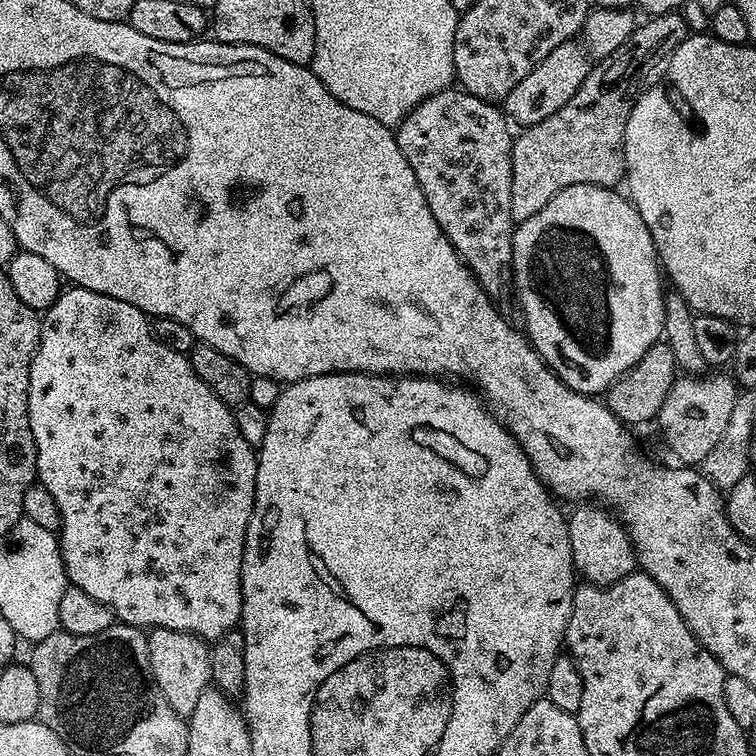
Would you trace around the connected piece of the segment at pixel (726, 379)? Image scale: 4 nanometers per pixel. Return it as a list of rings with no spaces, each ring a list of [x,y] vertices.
[[[681,375],[670,386],[670,394],[666,394],[666,402],[662,402],[662,410],[658,417],[660,432],[668,443],[668,448],[677,456],[684,466],[700,466],[710,450],[718,444],[729,425],[730,414],[738,395],[738,385],[731,375],[712,376]]]

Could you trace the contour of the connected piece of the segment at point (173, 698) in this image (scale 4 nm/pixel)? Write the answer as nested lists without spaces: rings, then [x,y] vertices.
[[[165,628],[151,629],[147,638],[151,678],[166,698],[166,702],[170,702],[178,715],[186,718],[192,713],[194,706],[198,706],[198,698],[202,698],[204,691],[212,684],[209,645],[189,632]]]

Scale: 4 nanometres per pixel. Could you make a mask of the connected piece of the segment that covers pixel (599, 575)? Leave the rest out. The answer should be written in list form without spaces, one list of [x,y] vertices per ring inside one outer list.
[[[584,502],[567,517],[572,567],[587,583],[600,588],[610,586],[637,571],[636,552],[628,531],[609,509],[596,502]]]

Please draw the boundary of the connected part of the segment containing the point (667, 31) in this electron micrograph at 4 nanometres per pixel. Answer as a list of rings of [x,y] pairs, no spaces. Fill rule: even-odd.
[[[679,11],[667,12],[637,23],[636,29],[618,46],[613,56],[593,63],[588,69],[578,94],[537,124],[529,124],[512,142],[512,193],[510,214],[519,222],[538,214],[554,194],[566,186],[593,184],[615,189],[616,183],[626,176],[624,163],[624,135],[630,110],[637,92],[656,68],[663,69],[675,48],[690,34],[686,21]]]

